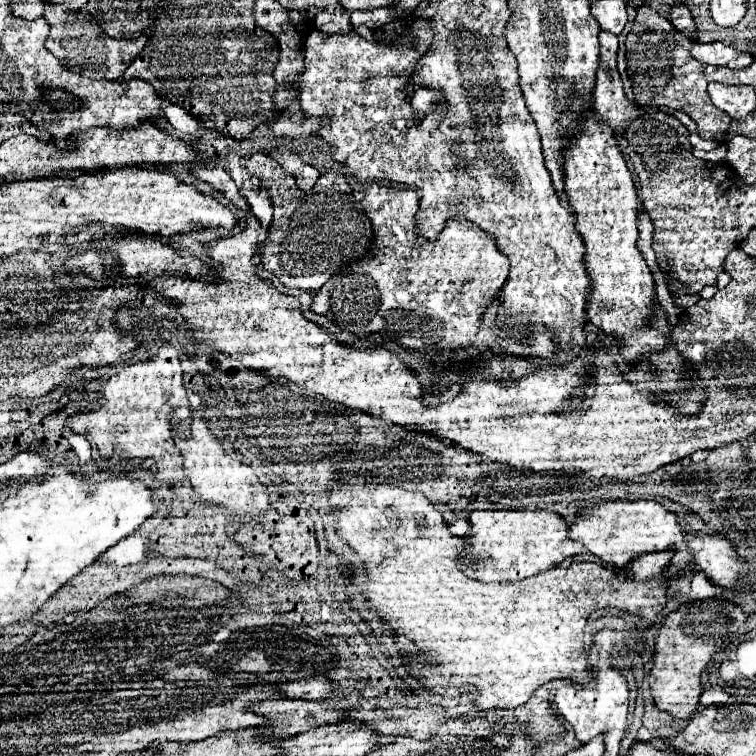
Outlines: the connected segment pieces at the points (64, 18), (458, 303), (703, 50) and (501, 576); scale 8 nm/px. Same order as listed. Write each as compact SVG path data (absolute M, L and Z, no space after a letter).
M53 4L45 6L45 20L51 24L45 48L55 54L63 66L97 80L121 80L127 66L141 54L147 44L145 36L139 36L137 40L113 40L109 36L97 36L103 34L103 30L97 22L87 20L85 12L65 12L61 6L57 8Z
M379 184L365 188L361 204L373 226L371 252L367 252L363 260L357 260L355 266L331 276L331 280L313 294L309 310L329 318L327 332L331 332L331 336L335 336L341 344L355 344L357 338L383 334L399 346L419 352L421 356L433 352L433 362L439 366L445 364L445 360L449 362L453 352L465 350L475 342L487 304L499 296L507 280L509 260L497 250L495 240L487 232L479 230L465 218L451 220L437 242L427 242L417 234L413 220L419 210L419 198L413 189L402 189L395 190Z
M695 42L691 54L695 56L695 60L699 58L705 64L727 66L727 68L743 68L743 66L749 66L753 62L753 56L749 56L747 52L735 50L735 48L725 46L721 42L713 42L713 44Z
M483 510L471 512L469 516L471 530L465 534L467 554L459 556L459 568L465 576L475 578L479 582L503 582L503 580L521 580L529 578L537 572L545 572L569 556L585 552L585 546L569 540L567 528L569 524L553 512L535 510L535 512L519 512L519 510Z

